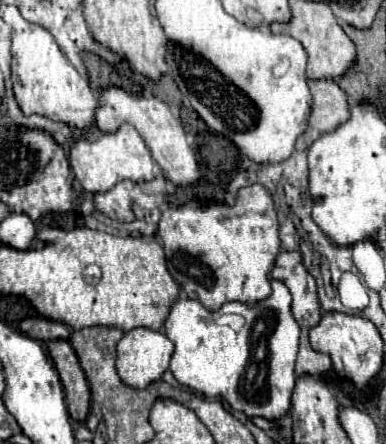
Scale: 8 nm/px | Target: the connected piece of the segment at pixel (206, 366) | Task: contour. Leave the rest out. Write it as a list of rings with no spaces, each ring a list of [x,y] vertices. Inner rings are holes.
[[[273,280],[273,294],[257,304],[245,302],[227,302],[219,310],[211,312],[201,302],[191,298],[181,298],[173,302],[167,324],[163,326],[167,338],[175,344],[175,352],[171,356],[169,370],[177,378],[179,384],[207,396],[207,398],[221,398],[233,410],[239,410],[247,416],[263,416],[263,418],[281,418],[291,408],[291,392],[295,386],[295,358],[299,346],[299,324],[291,312],[291,292],[279,280]],[[221,314],[241,314],[245,324],[241,330],[233,330],[229,326],[219,326],[217,320]]]

